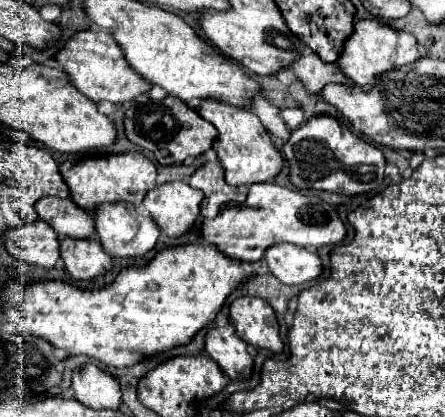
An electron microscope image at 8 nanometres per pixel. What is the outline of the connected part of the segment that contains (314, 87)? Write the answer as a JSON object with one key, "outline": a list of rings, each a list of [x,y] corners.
{"outline":[[[308,51],[304,53],[292,67],[290,71],[300,77],[302,85],[306,87],[308,93],[320,93],[324,85],[328,83],[352,83],[336,63],[326,63],[322,61],[316,53]]]}

